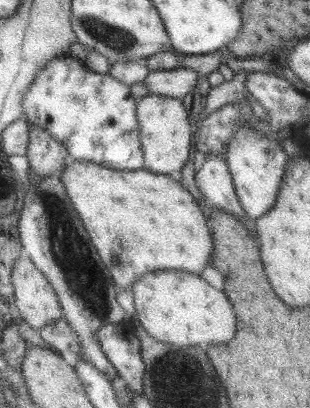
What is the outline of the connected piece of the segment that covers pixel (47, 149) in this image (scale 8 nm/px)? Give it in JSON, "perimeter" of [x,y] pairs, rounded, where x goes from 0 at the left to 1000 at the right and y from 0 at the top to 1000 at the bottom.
{"perimeter":[[[97,301],[94,402],[126,431],[197,431],[245,390],[148,314]]]}

